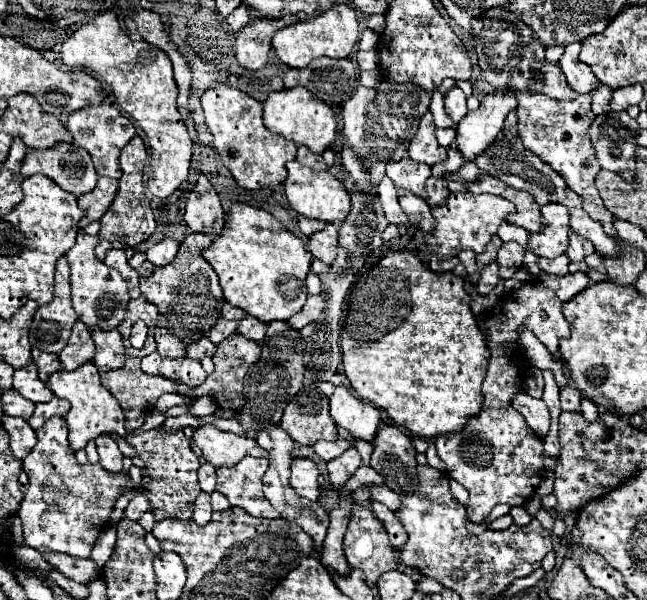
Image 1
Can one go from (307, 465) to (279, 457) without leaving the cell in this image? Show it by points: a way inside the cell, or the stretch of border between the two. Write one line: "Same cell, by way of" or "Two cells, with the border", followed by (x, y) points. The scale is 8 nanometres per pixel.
Two cells, with the border (294, 459), (290, 466), (291, 487), (301, 497), (310, 499), (312, 502), (318, 502)

